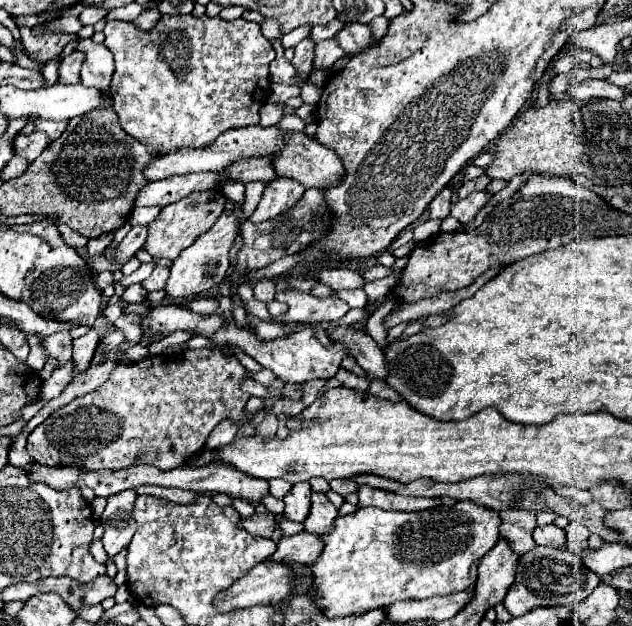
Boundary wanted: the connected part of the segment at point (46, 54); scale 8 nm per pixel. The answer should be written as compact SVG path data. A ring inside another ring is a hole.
M20 27L20 33L22 33L22 47L26 55L40 65L38 71L42 71L42 67L46 67L50 59L58 57L62 47L76 37L76 35L54 35L54 33L36 35L30 27Z

